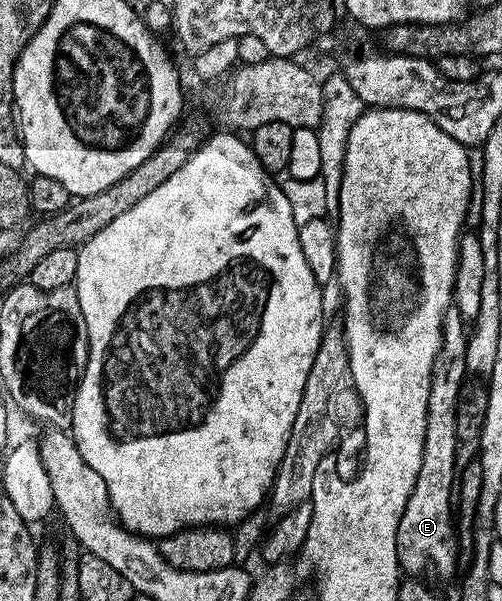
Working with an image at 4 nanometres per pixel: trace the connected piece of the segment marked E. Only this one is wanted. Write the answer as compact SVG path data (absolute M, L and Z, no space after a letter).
M452 306L446 311L442 323L442 349L438 351L430 379L424 458L420 462L420 474L416 474L416 486L404 506L404 514L396 530L396 554L401 571L406 574L418 574L429 560L442 576L452 575L454 568L459 567L456 516L453 511L450 513L450 495L454 492L456 475L456 398L468 376L467 339L467 325L457 308Z

